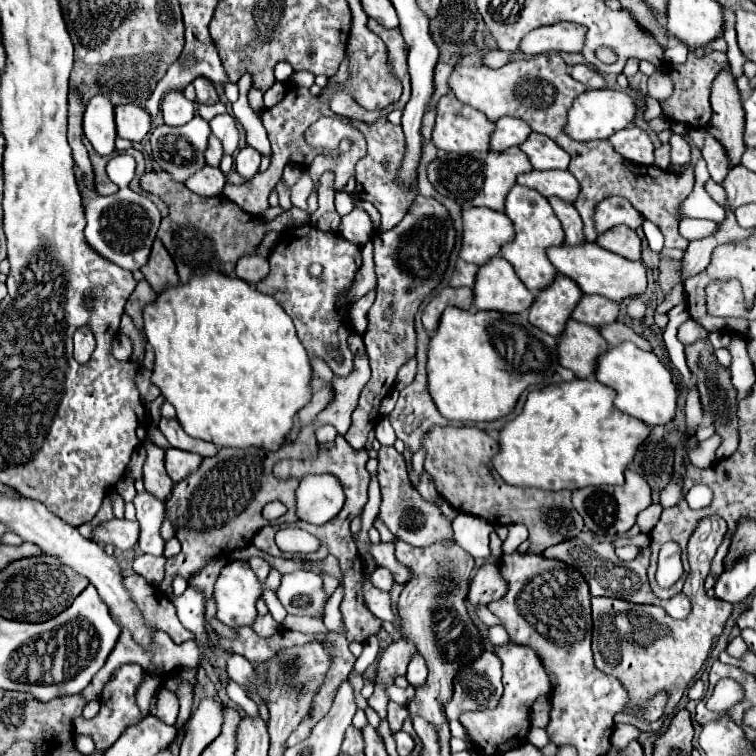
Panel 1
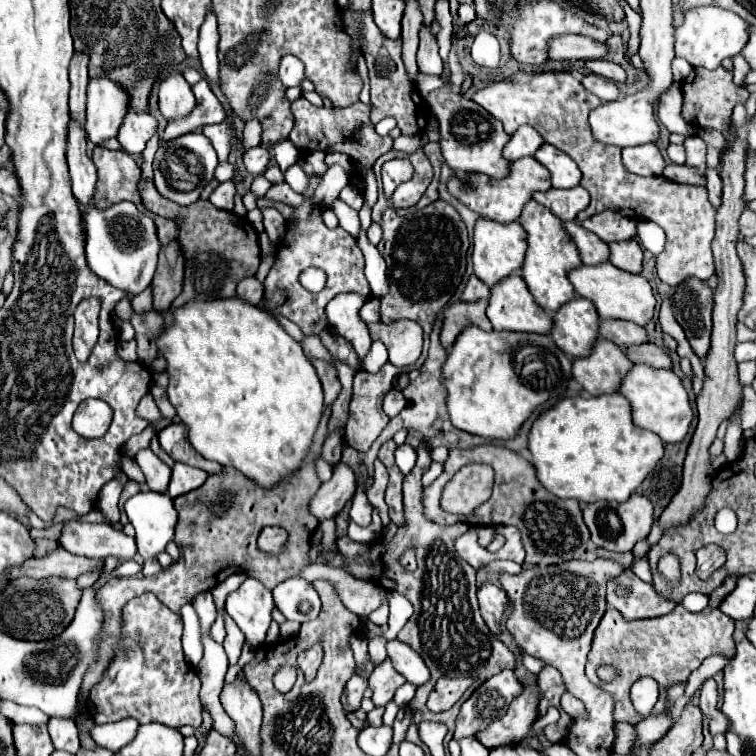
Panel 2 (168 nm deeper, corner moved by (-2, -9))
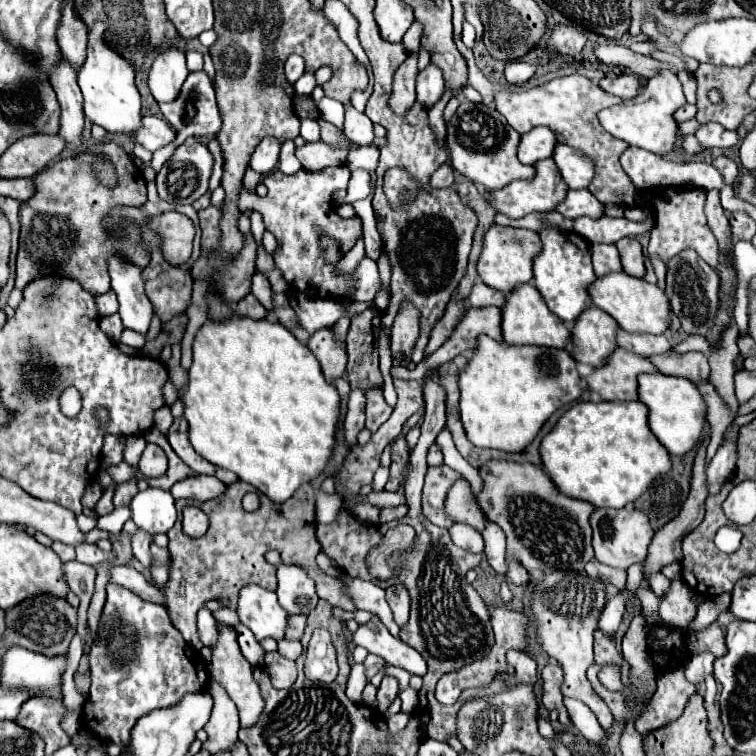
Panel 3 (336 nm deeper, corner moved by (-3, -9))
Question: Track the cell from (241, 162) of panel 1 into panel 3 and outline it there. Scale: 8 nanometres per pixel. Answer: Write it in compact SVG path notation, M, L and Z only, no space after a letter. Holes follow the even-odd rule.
M264 138L250 158L250 168L260 174L270 174L278 164L280 146L282 142L278 138Z

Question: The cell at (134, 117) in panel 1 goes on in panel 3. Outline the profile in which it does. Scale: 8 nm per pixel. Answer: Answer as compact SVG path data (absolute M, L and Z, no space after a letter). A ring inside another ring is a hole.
M144 116L142 128L136 130L132 136L134 142L142 144L150 152L170 144L174 138L176 138L176 132L168 126L168 122L164 118L158 118L158 116Z

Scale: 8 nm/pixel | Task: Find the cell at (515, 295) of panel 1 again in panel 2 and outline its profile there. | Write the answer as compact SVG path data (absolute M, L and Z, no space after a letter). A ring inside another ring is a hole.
M509 274L491 288L487 318L495 330L537 334L549 334L551 330L551 314L537 306L519 274Z

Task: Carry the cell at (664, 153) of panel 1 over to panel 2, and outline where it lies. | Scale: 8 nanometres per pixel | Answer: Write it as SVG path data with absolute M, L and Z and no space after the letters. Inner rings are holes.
M669 144L667 156L669 156L669 160L671 160L673 164L685 164L685 148L683 148L683 146Z

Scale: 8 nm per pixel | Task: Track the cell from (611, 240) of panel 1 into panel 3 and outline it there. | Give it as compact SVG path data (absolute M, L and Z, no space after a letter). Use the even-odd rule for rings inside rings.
M622 238L616 242L616 248L620 252L624 272L636 278L644 278L646 268L644 268L644 254L640 242L636 238Z

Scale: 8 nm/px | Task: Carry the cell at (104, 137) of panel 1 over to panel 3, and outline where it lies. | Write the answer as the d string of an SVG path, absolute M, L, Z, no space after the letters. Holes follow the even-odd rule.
M94 22L88 30L88 56L84 60L84 66L80 66L78 70L78 86L84 98L84 106L82 106L84 114L94 124L100 124L108 132L132 132L140 126L140 102L142 100L134 86L134 66L132 62L120 58L120 54L116 54L116 50L112 50L104 42L104 22Z

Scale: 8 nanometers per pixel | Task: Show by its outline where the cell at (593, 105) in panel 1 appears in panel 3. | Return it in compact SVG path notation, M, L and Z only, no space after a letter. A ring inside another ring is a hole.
M664 70L646 82L644 92L640 92L632 100L622 100L620 104L602 110L598 118L604 130L610 132L612 136L626 140L630 146L644 148L658 156L666 156L672 152L674 142L678 138L678 122L674 120L674 112L684 104L686 104L686 98L684 98L678 76Z

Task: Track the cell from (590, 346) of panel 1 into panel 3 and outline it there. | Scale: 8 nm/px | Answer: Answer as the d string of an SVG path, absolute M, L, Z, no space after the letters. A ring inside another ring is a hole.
M616 348L608 364L596 368L586 378L588 388L598 392L602 400L638 400L638 374L658 372L648 358Z

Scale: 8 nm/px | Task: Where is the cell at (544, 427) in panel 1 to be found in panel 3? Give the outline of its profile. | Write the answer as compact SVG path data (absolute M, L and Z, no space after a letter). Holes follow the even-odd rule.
M578 402L556 422L540 446L542 464L558 490L570 498L590 502L594 508L624 508L638 500L652 480L672 468L670 452L660 444L648 426L648 408L644 402Z

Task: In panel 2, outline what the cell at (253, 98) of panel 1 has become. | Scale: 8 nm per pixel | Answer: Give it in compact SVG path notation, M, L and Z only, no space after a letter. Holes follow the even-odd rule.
M249 120L243 130L243 148L249 150L251 146L261 144L261 122L259 120Z

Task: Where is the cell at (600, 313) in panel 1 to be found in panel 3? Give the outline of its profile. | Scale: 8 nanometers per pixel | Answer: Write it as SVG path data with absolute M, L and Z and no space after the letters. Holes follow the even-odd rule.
M624 330L618 332L618 346L624 350L630 350L638 356L650 358L654 354L664 354L672 346L664 336L652 336L652 334L628 334Z

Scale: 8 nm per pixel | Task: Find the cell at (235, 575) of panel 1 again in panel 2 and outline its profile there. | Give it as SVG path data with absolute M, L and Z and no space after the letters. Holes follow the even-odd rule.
M247 578L235 592L227 596L225 602L225 612L245 634L247 644L255 648L265 642L265 634L271 622L271 608L271 590L255 578Z

